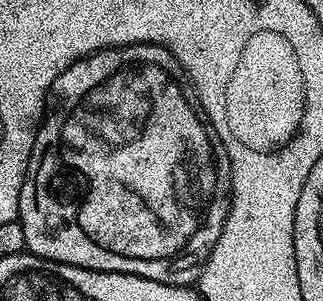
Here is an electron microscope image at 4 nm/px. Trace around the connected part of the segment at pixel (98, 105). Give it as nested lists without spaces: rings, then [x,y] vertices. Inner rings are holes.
[[[139,44],[119,46],[113,50],[99,50],[97,54],[81,58],[79,62],[60,72],[60,76],[56,76],[48,95],[44,117],[38,127],[38,135],[26,169],[26,179],[20,188],[18,221],[24,228],[24,240],[29,253],[37,258],[79,266],[85,270],[105,270],[109,274],[135,274],[157,282],[186,284],[191,281],[195,271],[206,265],[206,259],[209,258],[216,240],[220,240],[220,232],[226,223],[228,211],[230,161],[226,149],[207,120],[202,105],[198,103],[198,94],[183,72],[182,65],[163,46]]]

